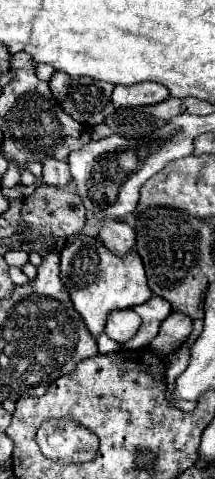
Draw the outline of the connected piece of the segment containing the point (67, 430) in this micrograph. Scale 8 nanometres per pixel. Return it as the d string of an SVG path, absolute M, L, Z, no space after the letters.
M70 420L43 422L36 433L36 441L43 454L54 461L56 456L94 458L98 448L98 438Z

